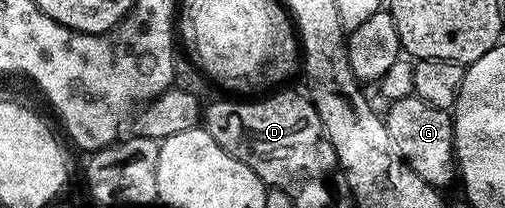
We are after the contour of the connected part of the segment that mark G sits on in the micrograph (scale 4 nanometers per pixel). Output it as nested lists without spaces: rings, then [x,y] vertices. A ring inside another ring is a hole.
[[[415,93],[410,98],[396,102],[390,109],[389,130],[401,157],[426,184],[445,189],[462,170],[459,162],[457,119],[452,108],[442,107]]]

